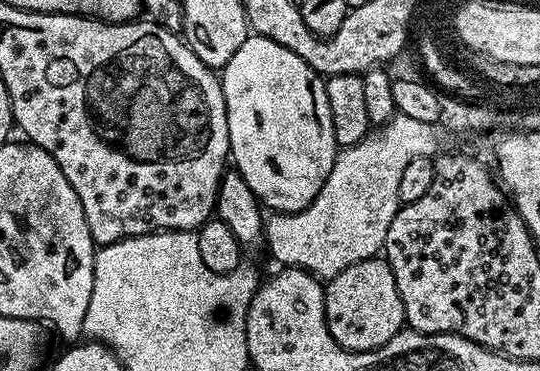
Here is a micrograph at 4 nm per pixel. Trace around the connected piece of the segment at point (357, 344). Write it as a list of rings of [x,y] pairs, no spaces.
[[[386,258],[357,261],[357,265],[341,269],[341,273],[326,284],[323,296],[329,333],[333,341],[347,351],[372,351],[388,343],[398,331],[404,330],[401,293],[397,293],[397,281]]]

